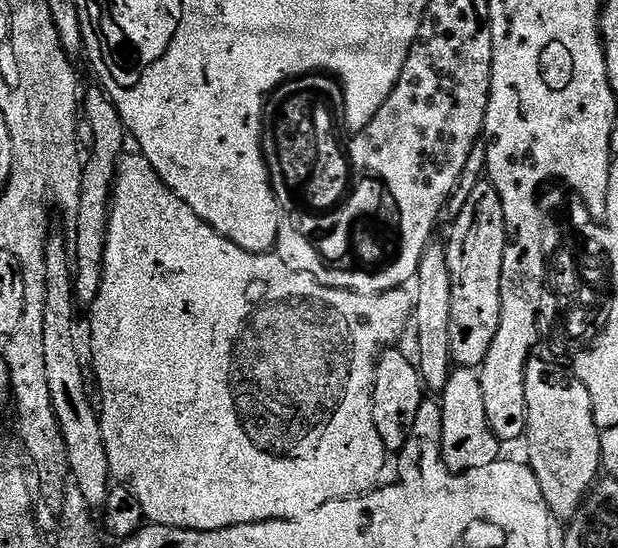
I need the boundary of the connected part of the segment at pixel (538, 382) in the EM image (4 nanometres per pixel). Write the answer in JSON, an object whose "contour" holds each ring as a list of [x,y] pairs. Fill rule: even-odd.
{"contour":[[[530,358],[526,363],[524,394],[527,395],[524,440],[530,443],[530,470],[539,480],[540,490],[543,491],[551,515],[554,518],[573,518],[583,500],[590,495],[602,468],[600,429],[593,418],[592,398],[589,397],[584,382],[578,380],[567,369],[565,372],[546,360],[536,358]]]}

